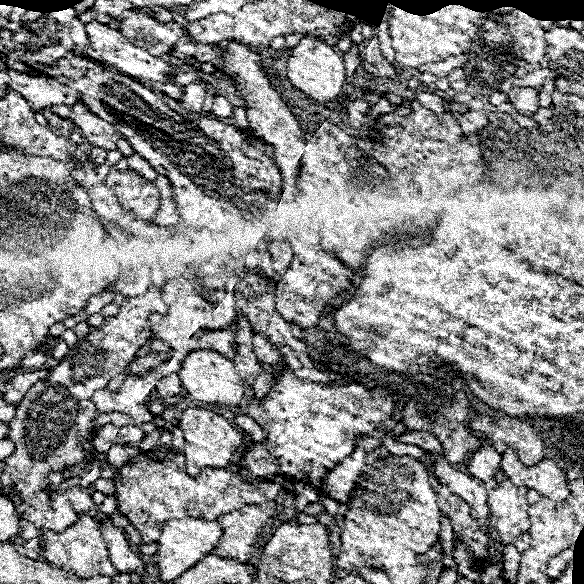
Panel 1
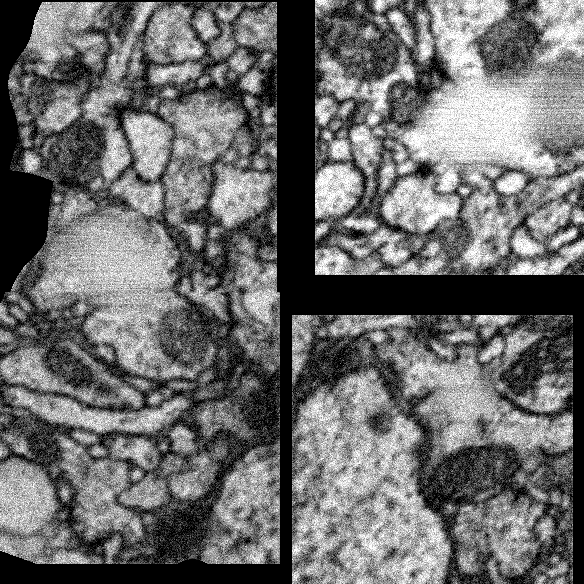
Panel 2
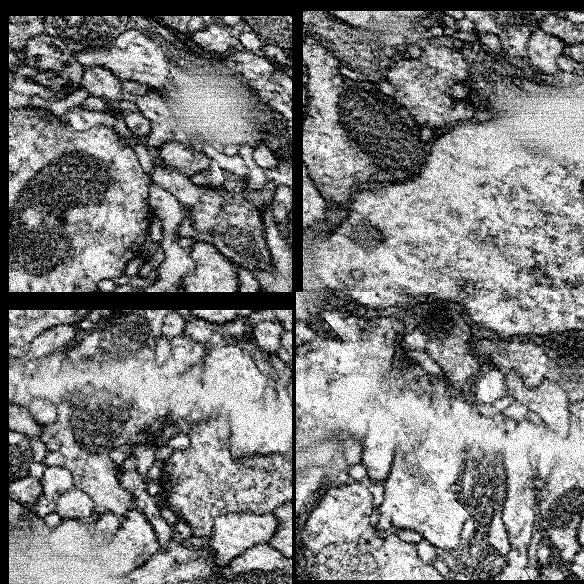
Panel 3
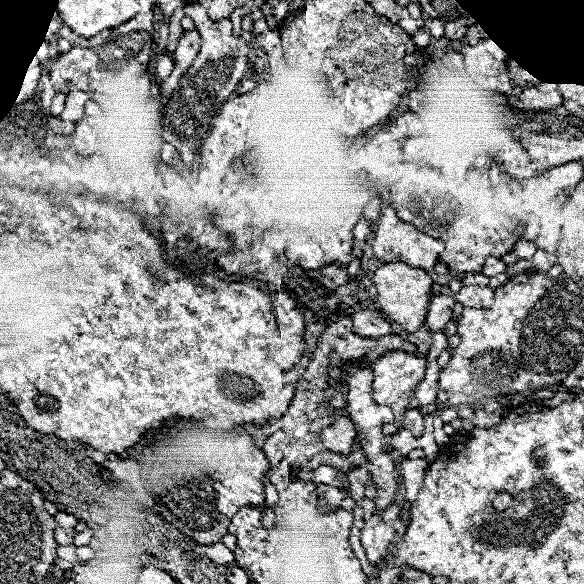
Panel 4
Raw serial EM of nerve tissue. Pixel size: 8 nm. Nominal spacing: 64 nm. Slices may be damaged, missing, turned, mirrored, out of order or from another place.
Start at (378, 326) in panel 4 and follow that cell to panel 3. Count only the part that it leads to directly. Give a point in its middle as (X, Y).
(268, 335)

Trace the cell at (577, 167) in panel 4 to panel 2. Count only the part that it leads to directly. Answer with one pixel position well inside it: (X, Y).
(169, 38)

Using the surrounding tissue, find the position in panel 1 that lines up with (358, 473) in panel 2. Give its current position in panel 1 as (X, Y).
(428, 296)

